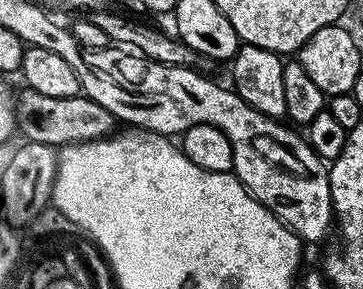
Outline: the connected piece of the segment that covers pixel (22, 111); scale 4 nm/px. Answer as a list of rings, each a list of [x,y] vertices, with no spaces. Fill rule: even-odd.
[[[27,87],[21,90],[18,93],[18,117],[28,141],[53,147],[77,145],[80,141],[97,141],[100,137],[107,137],[117,128],[118,122],[112,113],[89,97],[50,99],[50,95],[38,95],[38,91]]]

